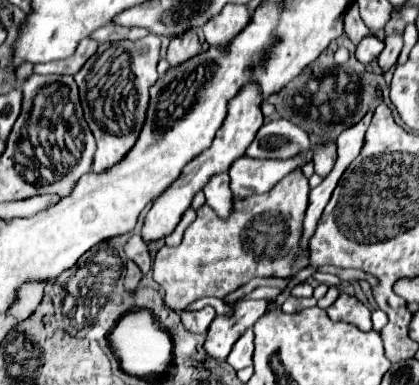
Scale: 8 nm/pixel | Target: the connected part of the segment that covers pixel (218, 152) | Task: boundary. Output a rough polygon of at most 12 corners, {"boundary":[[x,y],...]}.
{"boundary":[[258,87],[230,103],[214,143],[152,203],[146,241],[170,235],[194,195],[246,153],[264,121]]}

